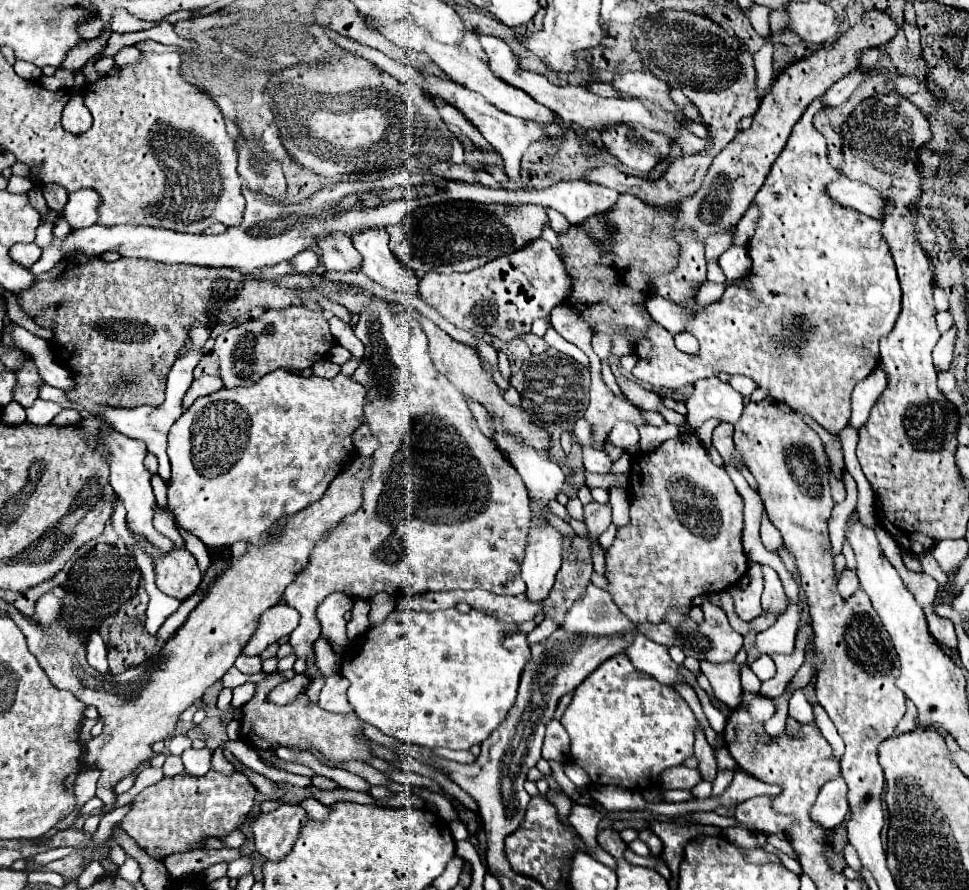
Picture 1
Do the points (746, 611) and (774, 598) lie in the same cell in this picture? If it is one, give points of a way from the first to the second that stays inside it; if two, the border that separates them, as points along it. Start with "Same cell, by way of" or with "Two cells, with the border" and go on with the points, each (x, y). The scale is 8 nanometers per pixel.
Two cells, with the border (761, 565), (761, 571), (764, 579), (764, 589), (761, 595), (761, 605), (763, 611)

